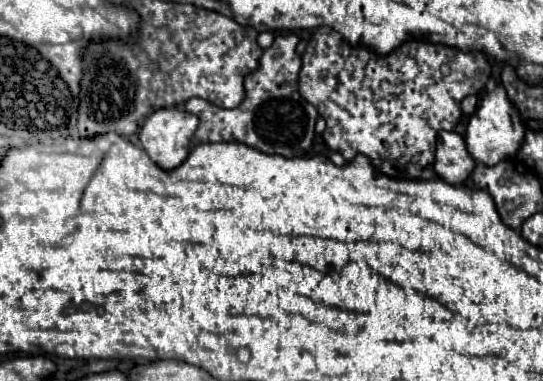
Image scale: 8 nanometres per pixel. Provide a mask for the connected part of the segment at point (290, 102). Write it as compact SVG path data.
M280 34L274 38L272 46L262 52L258 68L246 76L246 96L238 108L226 110L210 104L208 100L190 98L186 102L186 110L200 118L192 142L242 142L264 154L278 154L284 158L304 156L314 142L314 126L318 120L318 112L298 92L298 72L302 60L296 54L296 44L298 36L294 34Z

